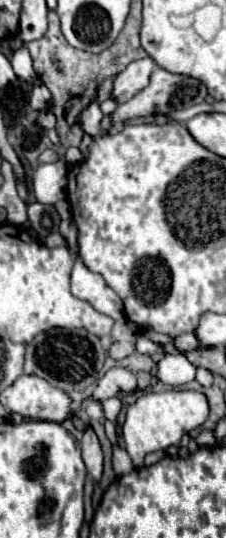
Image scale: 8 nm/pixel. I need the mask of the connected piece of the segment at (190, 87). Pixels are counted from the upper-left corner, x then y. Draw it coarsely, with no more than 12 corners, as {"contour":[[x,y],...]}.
{"contour":[[156,68],[150,84],[112,114],[110,132],[128,118],[206,102],[196,78]]}

